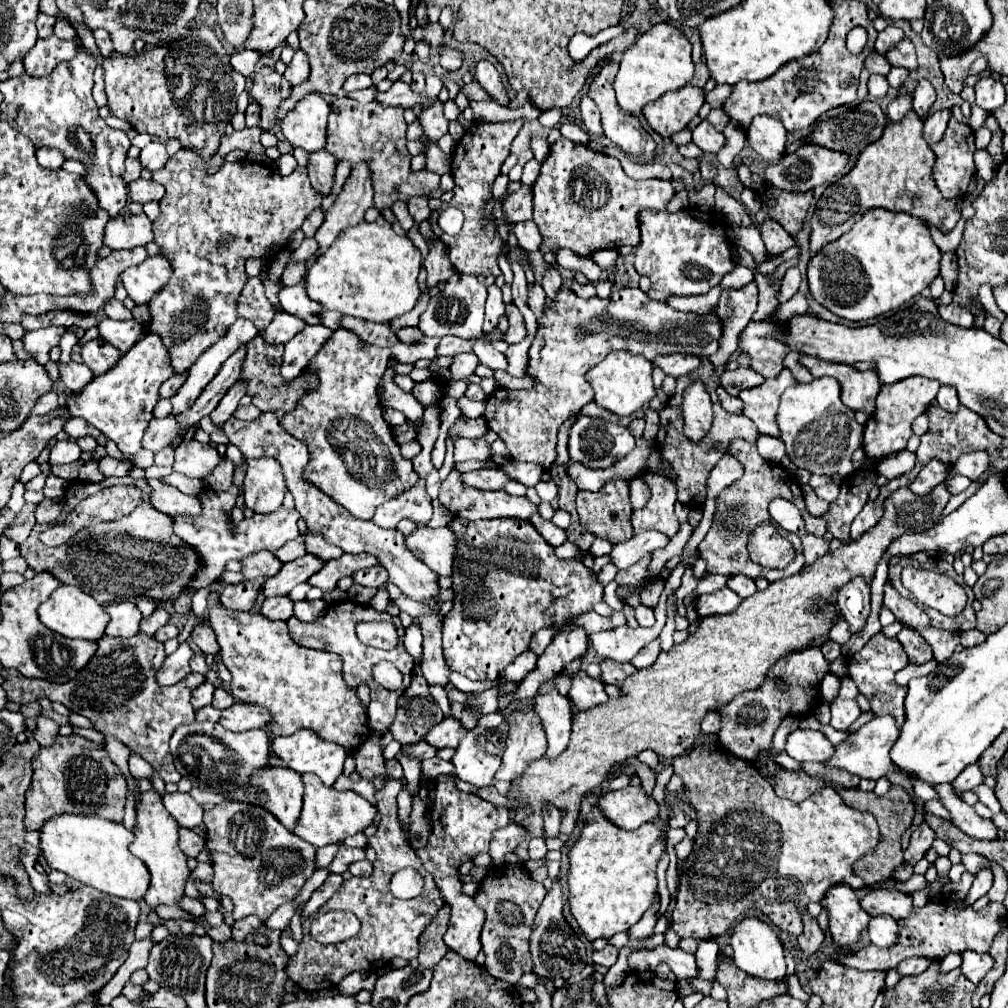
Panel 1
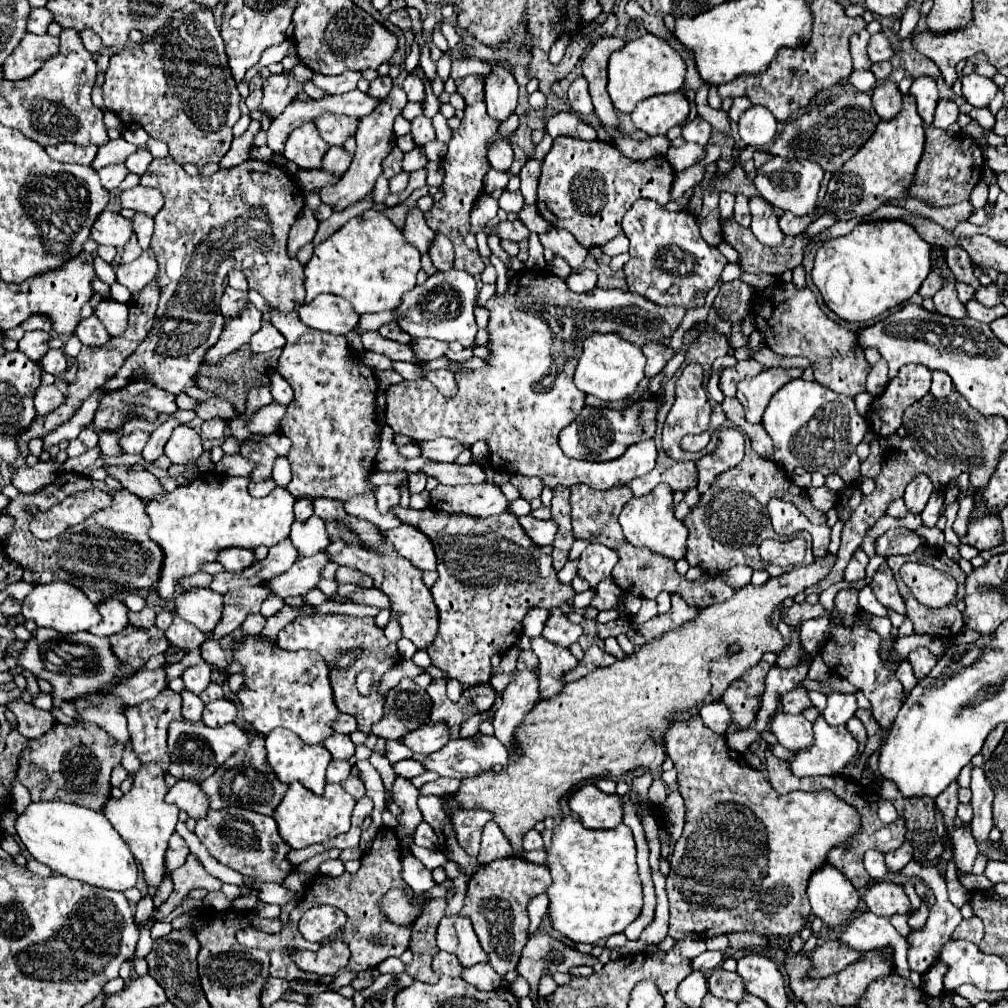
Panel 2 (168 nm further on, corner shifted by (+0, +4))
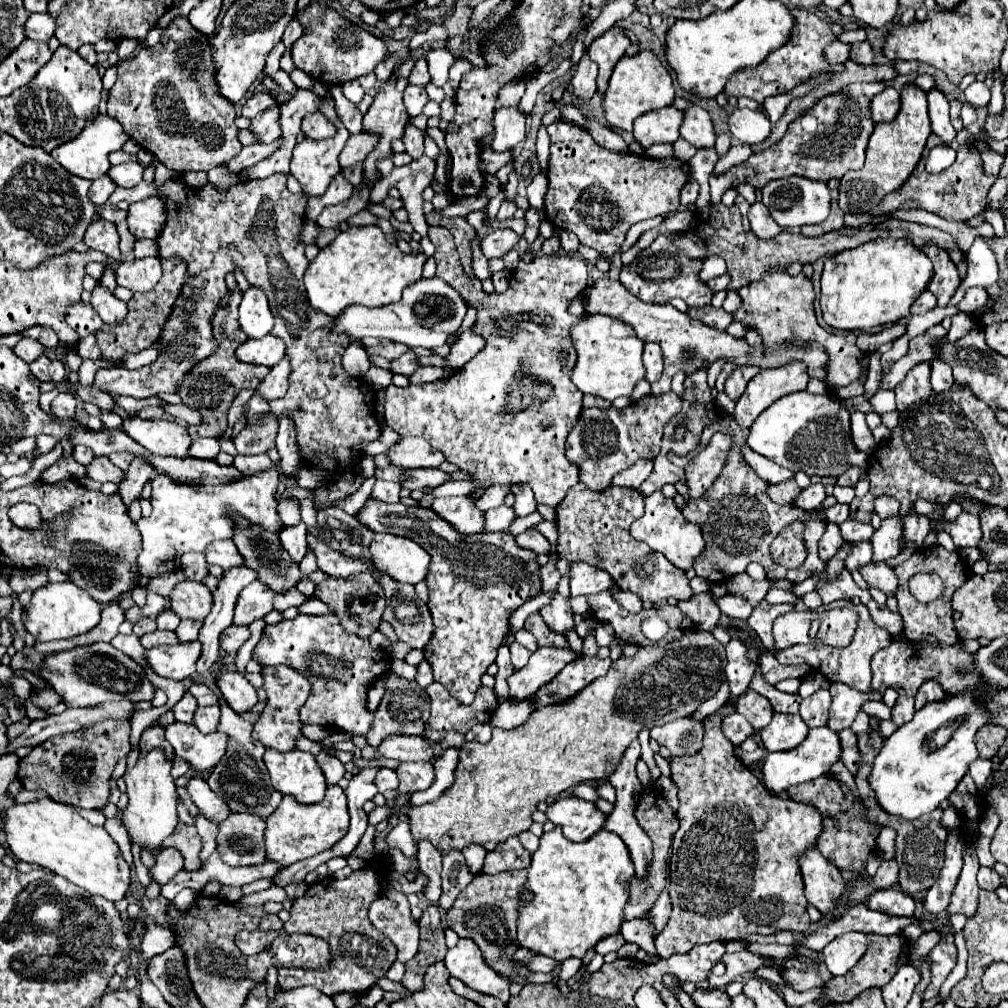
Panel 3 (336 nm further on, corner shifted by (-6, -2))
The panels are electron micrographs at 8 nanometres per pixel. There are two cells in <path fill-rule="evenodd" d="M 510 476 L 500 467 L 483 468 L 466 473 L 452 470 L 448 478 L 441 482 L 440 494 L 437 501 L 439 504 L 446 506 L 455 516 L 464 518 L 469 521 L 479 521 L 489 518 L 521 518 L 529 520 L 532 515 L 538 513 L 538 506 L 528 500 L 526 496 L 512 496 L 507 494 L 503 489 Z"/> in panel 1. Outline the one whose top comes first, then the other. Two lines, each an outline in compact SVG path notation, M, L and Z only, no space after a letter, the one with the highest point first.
M488 467L483 468L483 470L462 473L461 481L464 481L465 485L479 490L497 491L503 490L506 484L511 481L511 478L500 467L497 469Z
M452 470L448 478L441 482L440 494L437 501L446 506L455 516L469 521L479 521L489 518L521 518L529 520L532 515L538 513L538 506L528 500L526 496L512 496L505 490L487 491L467 486L461 481L462 472Z

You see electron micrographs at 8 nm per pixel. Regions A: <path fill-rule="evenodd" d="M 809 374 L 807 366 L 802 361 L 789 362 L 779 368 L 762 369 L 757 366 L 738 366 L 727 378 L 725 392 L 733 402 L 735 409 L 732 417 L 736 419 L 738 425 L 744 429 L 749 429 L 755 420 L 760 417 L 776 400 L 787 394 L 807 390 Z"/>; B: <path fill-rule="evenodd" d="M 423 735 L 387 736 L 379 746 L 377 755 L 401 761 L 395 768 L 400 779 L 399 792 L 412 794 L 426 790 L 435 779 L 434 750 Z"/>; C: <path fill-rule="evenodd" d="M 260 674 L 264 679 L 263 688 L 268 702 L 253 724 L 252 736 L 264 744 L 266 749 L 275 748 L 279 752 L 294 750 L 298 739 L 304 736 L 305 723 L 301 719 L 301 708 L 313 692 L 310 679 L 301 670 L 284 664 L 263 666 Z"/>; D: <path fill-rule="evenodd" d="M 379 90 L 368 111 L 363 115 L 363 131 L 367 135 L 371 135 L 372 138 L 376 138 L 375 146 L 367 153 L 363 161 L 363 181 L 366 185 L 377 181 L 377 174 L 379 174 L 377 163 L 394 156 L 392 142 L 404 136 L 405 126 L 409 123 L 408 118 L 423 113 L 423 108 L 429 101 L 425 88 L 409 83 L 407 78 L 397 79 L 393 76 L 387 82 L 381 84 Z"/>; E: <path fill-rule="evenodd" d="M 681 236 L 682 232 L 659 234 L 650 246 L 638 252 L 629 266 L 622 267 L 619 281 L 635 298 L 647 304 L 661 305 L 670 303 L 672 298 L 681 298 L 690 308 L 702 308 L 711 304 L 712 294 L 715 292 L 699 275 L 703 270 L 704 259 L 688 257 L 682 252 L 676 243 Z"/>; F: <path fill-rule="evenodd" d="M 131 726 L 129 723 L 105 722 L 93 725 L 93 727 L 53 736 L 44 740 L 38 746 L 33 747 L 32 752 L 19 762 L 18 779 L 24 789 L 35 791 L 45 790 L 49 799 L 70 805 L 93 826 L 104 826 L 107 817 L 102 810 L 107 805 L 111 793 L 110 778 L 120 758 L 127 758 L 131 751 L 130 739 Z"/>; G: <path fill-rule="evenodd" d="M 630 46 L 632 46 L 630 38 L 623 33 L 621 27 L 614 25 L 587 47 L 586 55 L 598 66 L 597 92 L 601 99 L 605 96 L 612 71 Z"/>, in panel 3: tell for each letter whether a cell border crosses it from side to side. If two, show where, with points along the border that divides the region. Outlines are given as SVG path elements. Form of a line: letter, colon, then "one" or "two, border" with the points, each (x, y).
A: two, border (763, 369), (746, 384), (744, 391), (735, 402)
B: two, border (432, 761), (416, 761), (401, 762)
C: one
D: two, border (408, 82), (403, 90), (402, 101), (409, 116)
E: one
F: two, border (70, 805), (86, 808), (101, 810)
G: one

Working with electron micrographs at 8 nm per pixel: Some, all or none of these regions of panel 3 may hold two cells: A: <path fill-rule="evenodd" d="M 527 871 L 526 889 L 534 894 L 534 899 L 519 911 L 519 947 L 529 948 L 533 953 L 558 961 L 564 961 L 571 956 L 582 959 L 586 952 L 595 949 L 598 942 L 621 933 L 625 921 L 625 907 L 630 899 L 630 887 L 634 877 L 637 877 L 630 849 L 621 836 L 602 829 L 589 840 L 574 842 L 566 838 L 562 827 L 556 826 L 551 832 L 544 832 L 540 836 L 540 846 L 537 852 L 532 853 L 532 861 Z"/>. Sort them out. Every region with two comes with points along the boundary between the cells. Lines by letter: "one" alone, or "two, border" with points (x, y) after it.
A: one

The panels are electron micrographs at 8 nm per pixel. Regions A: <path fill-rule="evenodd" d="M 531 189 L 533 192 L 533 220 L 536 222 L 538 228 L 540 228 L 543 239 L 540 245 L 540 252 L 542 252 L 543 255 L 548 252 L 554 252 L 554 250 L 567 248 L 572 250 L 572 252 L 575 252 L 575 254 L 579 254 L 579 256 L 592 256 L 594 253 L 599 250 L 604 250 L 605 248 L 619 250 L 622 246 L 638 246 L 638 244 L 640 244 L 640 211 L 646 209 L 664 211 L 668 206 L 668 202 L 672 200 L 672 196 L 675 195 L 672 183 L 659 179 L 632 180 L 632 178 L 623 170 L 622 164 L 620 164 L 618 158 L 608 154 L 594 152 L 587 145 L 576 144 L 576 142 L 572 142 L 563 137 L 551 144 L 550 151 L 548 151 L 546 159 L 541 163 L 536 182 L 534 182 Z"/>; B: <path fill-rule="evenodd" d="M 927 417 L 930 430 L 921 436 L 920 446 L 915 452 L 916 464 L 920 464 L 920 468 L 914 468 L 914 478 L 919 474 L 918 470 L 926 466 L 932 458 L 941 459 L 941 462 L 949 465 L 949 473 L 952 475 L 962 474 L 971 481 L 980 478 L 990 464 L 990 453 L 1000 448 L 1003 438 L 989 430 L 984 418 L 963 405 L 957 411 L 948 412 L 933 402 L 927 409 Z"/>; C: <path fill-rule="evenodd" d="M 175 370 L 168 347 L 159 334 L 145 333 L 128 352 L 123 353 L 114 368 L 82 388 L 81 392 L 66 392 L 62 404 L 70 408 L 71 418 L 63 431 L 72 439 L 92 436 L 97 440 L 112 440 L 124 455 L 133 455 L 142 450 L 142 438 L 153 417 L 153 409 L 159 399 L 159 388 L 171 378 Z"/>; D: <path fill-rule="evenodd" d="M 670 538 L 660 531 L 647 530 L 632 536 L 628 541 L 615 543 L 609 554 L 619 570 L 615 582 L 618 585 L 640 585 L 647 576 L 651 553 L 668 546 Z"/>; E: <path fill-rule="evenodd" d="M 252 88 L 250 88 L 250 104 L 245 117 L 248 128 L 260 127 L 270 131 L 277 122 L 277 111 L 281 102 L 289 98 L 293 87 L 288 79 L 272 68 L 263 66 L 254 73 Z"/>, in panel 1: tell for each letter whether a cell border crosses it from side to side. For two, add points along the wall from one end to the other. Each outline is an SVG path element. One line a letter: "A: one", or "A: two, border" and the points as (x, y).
A: one
B: two, border (989, 453), (983, 449), (964, 452), (949, 465)
C: two, border (71, 417), (82, 417), (102, 437)
D: two, border (650, 553), (646, 553), (640, 559), (619, 571)
E: two, border (251, 100), (260, 108), (259, 126)

